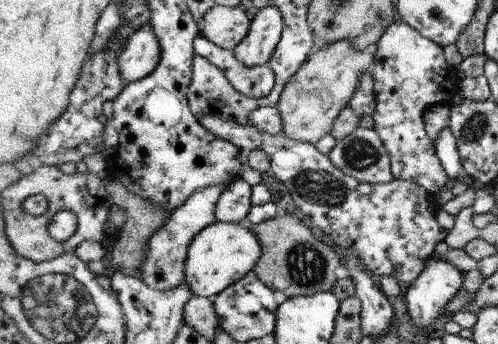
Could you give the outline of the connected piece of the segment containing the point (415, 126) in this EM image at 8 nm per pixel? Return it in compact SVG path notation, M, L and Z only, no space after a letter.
M397 20L379 39L374 47L377 61L369 73L372 75L376 111L373 113L374 131L385 143L390 153L395 180L410 180L435 194L441 187L450 184L435 149L425 133L423 113L436 104L449 105L460 92L457 69L449 67L441 46L426 39L402 20Z

